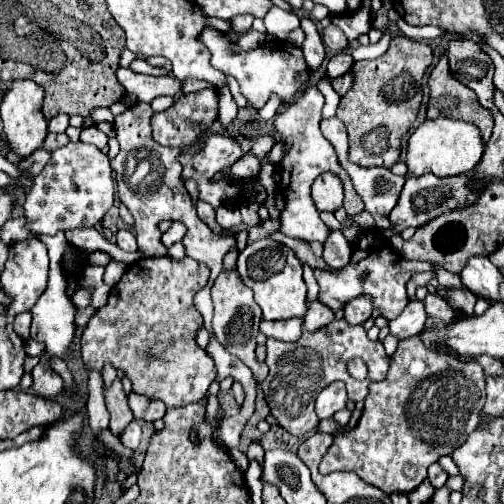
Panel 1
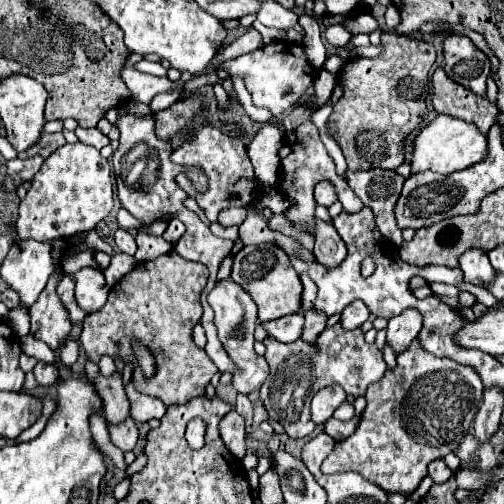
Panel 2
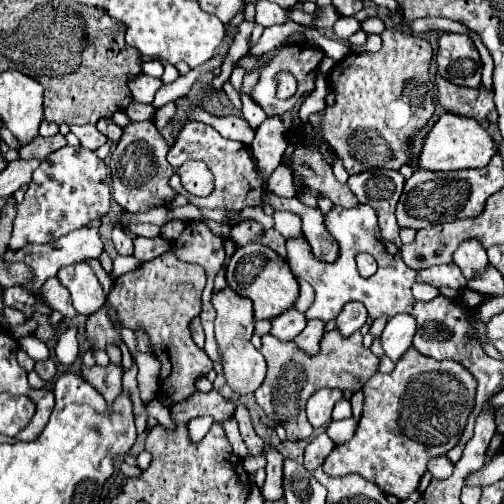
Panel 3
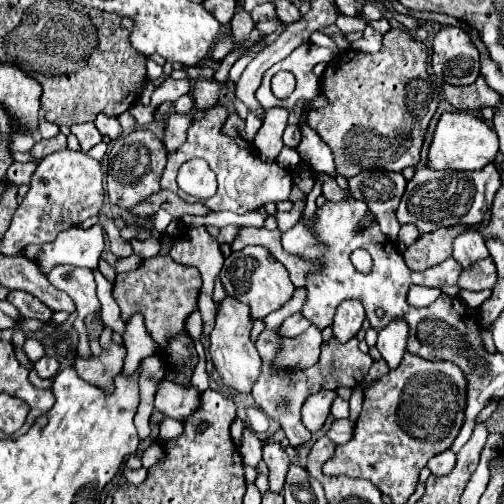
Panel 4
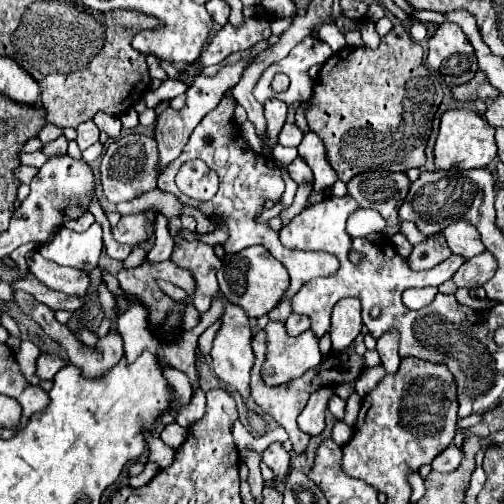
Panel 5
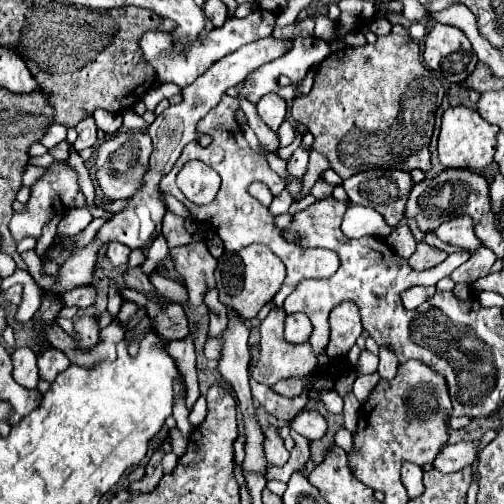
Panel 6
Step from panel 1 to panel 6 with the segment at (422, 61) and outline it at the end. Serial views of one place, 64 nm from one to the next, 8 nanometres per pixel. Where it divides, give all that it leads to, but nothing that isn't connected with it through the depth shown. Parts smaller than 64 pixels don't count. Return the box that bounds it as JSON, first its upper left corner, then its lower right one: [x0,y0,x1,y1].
[292,24,444,180]

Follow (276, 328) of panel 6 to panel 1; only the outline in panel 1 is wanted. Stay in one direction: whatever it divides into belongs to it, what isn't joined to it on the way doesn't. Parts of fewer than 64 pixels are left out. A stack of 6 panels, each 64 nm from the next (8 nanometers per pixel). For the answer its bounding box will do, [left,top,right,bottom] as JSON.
[304,298,334,330]

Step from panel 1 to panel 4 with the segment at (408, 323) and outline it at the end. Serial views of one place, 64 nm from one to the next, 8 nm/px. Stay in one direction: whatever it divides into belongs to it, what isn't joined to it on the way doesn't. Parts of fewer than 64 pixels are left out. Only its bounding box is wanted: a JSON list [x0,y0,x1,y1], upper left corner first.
[376,320,408,368]

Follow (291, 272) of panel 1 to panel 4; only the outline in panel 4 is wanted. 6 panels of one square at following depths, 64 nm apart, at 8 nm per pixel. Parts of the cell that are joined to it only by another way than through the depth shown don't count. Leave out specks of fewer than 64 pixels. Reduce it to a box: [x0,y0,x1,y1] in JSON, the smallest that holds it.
[220,246,296,320]

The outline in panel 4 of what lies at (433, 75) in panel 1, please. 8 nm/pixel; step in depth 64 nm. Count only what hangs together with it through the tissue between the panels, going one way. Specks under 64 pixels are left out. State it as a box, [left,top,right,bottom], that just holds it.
[444,76,498,112]

